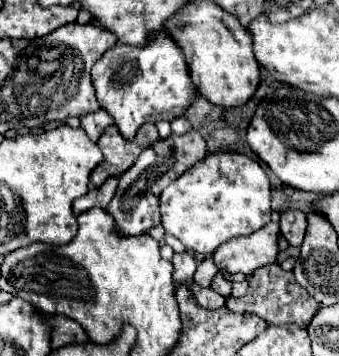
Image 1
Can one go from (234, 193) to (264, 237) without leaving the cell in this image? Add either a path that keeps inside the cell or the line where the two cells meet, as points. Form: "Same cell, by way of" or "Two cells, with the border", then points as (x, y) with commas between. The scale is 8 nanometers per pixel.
Two cells, with the border (213, 253), (216, 252), (216, 249), (221, 244), (239, 236), (249, 236), (250, 233), (256, 232), (265, 224), (272, 222)

